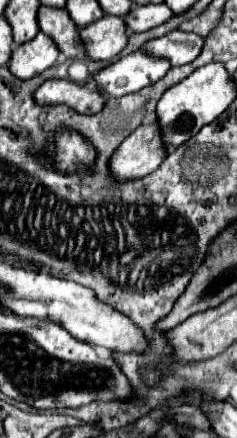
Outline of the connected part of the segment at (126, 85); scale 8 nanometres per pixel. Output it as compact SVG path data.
M136 52L108 64L92 78L98 92L102 92L104 96L124 96L158 82L168 72L168 68L168 60L150 58L146 54Z

